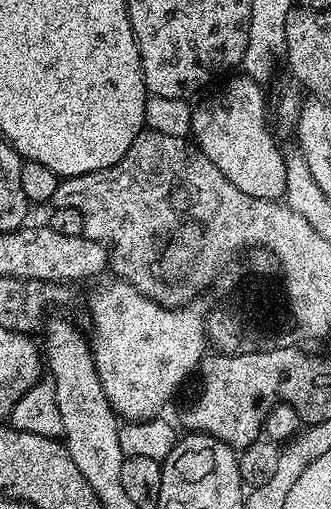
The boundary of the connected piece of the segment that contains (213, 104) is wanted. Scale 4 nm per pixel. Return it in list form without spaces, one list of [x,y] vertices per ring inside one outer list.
[[[247,74],[239,75],[193,109],[191,133],[198,149],[238,190],[251,197],[279,201],[286,195],[288,160],[268,130],[263,85]]]

